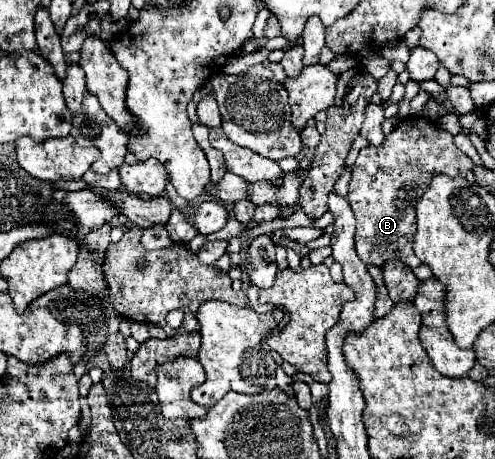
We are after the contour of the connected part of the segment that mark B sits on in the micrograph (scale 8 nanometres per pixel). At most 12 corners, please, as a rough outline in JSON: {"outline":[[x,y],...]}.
{"outline":[[413,115],[355,159],[347,201],[365,265],[413,253],[431,175],[475,183],[453,135]]}

